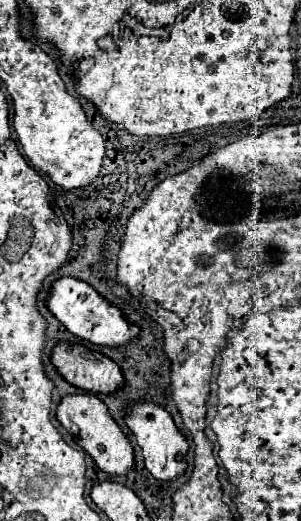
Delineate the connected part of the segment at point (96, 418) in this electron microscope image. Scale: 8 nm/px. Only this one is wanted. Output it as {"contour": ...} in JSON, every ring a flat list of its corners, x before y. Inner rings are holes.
{"contour":[[90,393,66,395,60,399,56,407,58,423,76,437,78,445,94,459,96,467,106,471,108,475,126,475,134,469,134,451,128,437,122,433,120,425,108,415,108,407]]}

